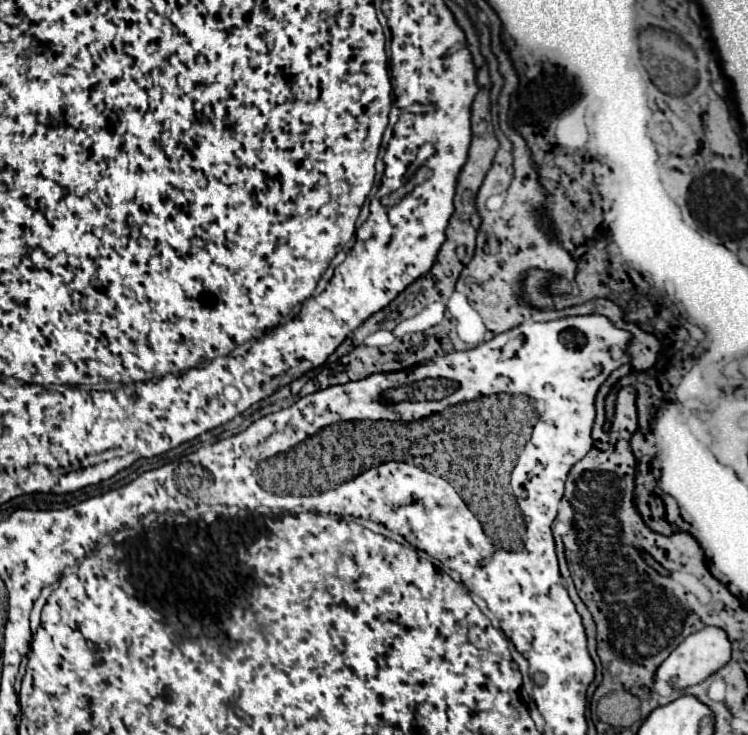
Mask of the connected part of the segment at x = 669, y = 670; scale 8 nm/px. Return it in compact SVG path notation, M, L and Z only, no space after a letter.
M704 627L702 631L696 631L694 635L688 635L670 655L668 659L656 669L654 679L666 681L674 689L686 689L690 685L702 683L712 673L716 673L720 667L724 667L730 661L730 641L726 639L724 631L718 631L718 627Z

